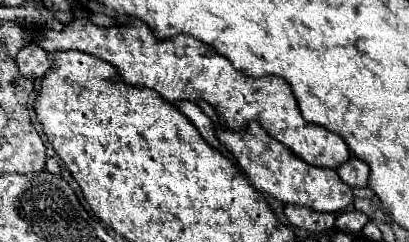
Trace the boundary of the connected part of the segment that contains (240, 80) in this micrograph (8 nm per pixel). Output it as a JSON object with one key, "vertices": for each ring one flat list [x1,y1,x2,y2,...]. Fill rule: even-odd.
{"vertices":[[76,18,60,32,48,28,34,32,34,42,46,52,80,50,94,54,96,58,114,64,126,84,154,88,162,94,162,98,170,102,204,100,224,118,226,126,232,130,242,130,250,120,256,121,272,138,286,144,296,156,312,166,336,170,350,158,346,142,336,132,310,124,302,118,296,98,286,80,278,76,248,78,238,72,224,56,220,56,216,50,194,36,180,34,170,40,158,40,142,20,130,20,120,26,100,28,92,24,92,20]]}

